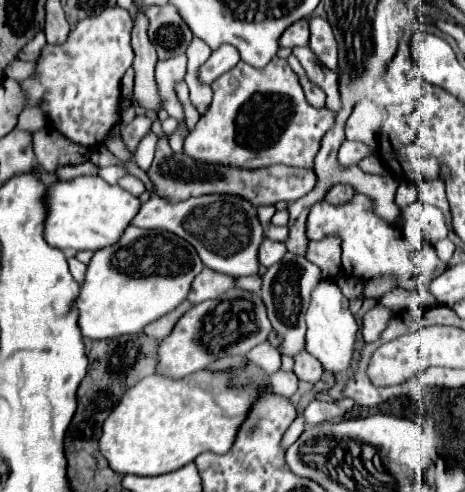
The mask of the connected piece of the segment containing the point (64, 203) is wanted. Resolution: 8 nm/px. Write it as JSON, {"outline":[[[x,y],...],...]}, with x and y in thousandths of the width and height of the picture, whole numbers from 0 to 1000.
{"outline":[[[172,358],[159,366],[138,366],[103,382],[103,447],[99,447],[99,488],[129,508],[215,508],[249,496],[267,467],[280,459],[284,443],[297,435],[305,411],[258,378],[237,378],[215,358]]]}

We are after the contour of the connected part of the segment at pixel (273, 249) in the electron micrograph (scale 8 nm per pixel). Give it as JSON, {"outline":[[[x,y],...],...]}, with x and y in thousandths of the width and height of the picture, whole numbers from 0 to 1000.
{"outline":[[[572,484],[572,488],[568,488],[568,496],[559,500],[555,528],[559,528],[559,537],[563,537],[563,541],[581,545],[585,537],[602,533],[602,528],[611,524],[611,516],[615,516],[615,512],[619,512],[619,508],[615,508],[615,496],[611,496],[611,492],[594,492],[594,488]]]}

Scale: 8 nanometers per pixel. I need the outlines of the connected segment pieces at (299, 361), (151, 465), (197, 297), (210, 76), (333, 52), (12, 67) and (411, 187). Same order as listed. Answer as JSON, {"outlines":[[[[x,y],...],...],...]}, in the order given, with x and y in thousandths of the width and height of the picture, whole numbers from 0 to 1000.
{"outlines":[[[[658,711],[645,715],[645,724],[637,724],[632,736],[637,736],[632,760],[641,764],[641,772],[667,776],[667,780],[684,780],[692,772],[692,760],[697,760],[692,740],[675,724],[667,724]]],[[[542,740],[490,752],[430,752],[374,772],[327,760],[267,797],[219,870],[215,919],[258,963],[344,967],[413,939],[434,919],[486,923],[551,813],[576,797],[581,764]]],[[[439,545],[439,553],[430,561],[422,561],[422,569],[413,573],[413,593],[404,598],[404,610],[413,618],[430,618],[439,610],[477,602],[482,593],[490,593],[503,581],[508,581],[508,565]]],[[[482,89],[469,102],[460,102],[456,114],[430,134],[426,163],[434,171],[456,171],[465,159],[486,150],[499,134],[508,134],[508,126],[516,126],[516,110],[508,106],[508,98],[499,98],[495,89]]],[[[667,37],[667,98],[701,138],[727,142],[727,89],[714,53],[697,37]]],[[[30,122],[26,130],[17,130],[13,138],[13,154],[26,154],[26,159],[39,159],[39,163],[52,163],[52,159],[65,159],[65,146],[77,146],[77,126],[47,126],[47,122]]],[[[860,370],[856,378],[856,390],[852,390],[852,415],[856,419],[873,419],[873,415],[886,415],[895,411],[895,374],[886,370]]]]}

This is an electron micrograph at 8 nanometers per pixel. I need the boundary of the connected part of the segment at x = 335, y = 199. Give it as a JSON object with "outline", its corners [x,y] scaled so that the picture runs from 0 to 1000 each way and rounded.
{"outline":[[[723,374],[723,378],[705,390],[705,415],[744,415],[748,407],[757,407],[761,394],[766,394],[766,386],[761,386],[757,378]]]}

